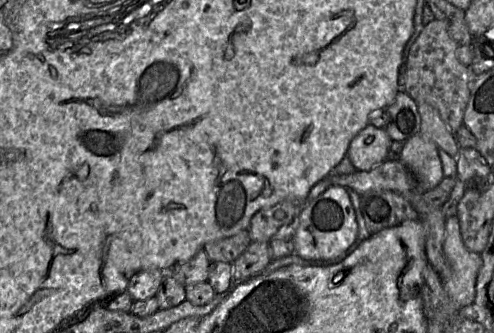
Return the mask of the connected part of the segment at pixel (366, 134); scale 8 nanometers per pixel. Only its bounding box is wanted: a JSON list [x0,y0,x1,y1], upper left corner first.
[347,125,393,171]

